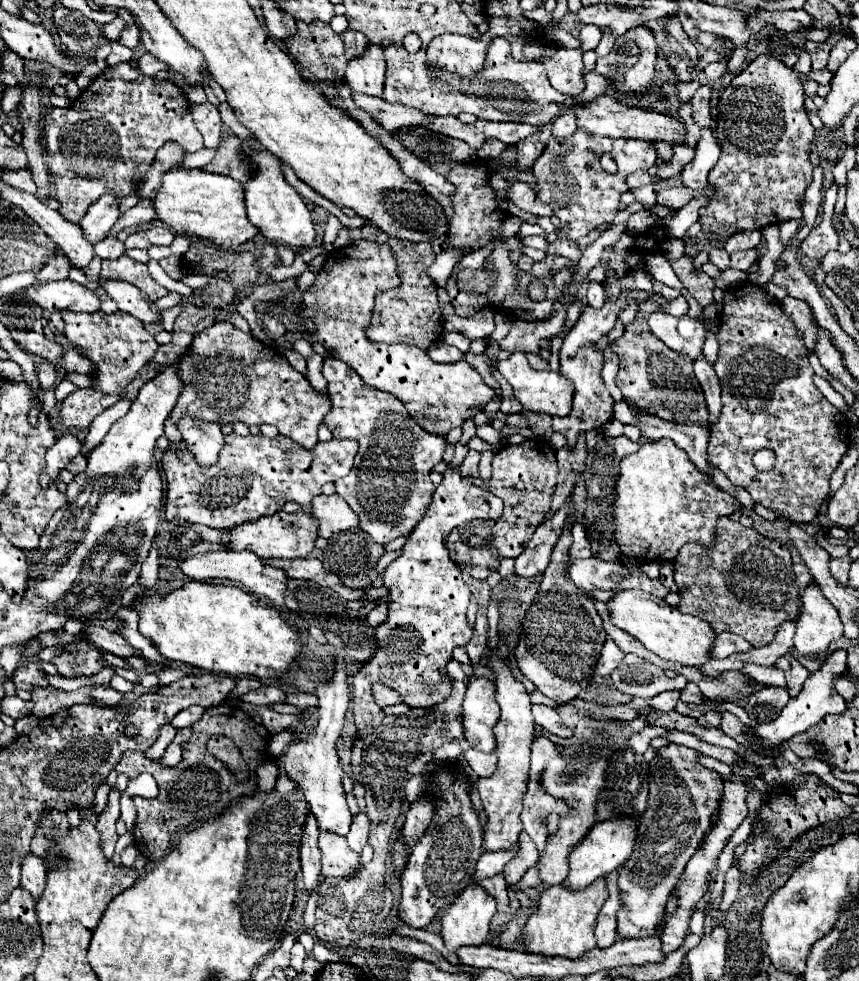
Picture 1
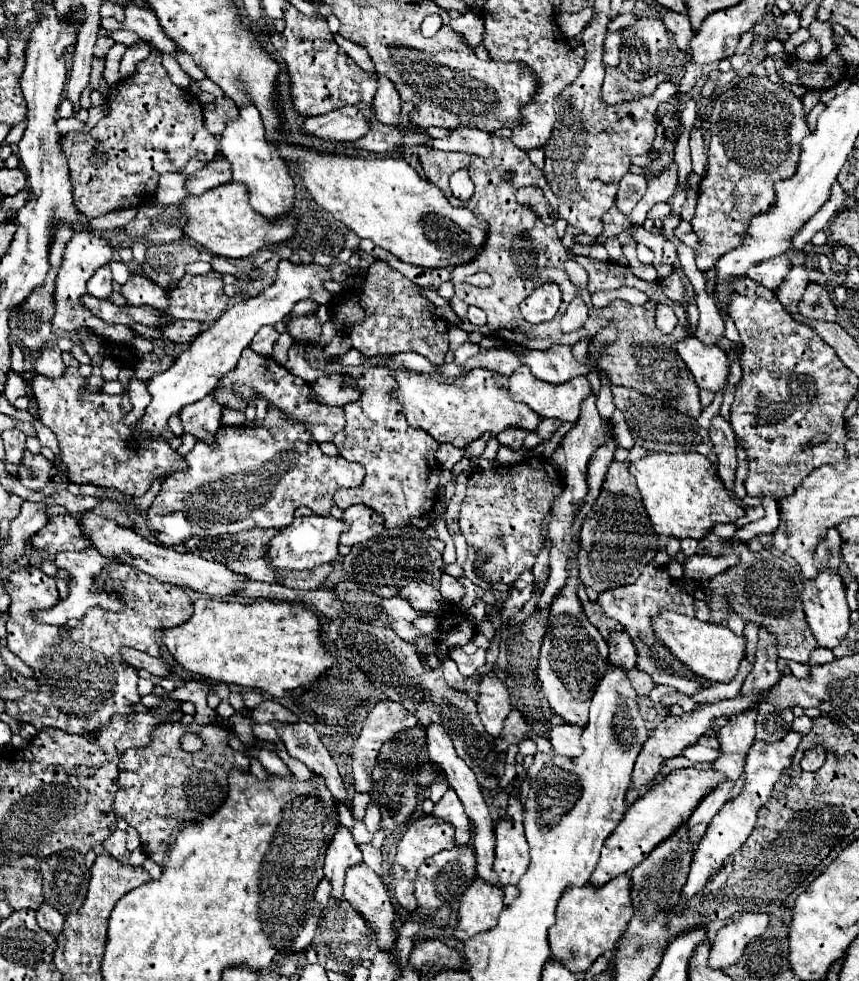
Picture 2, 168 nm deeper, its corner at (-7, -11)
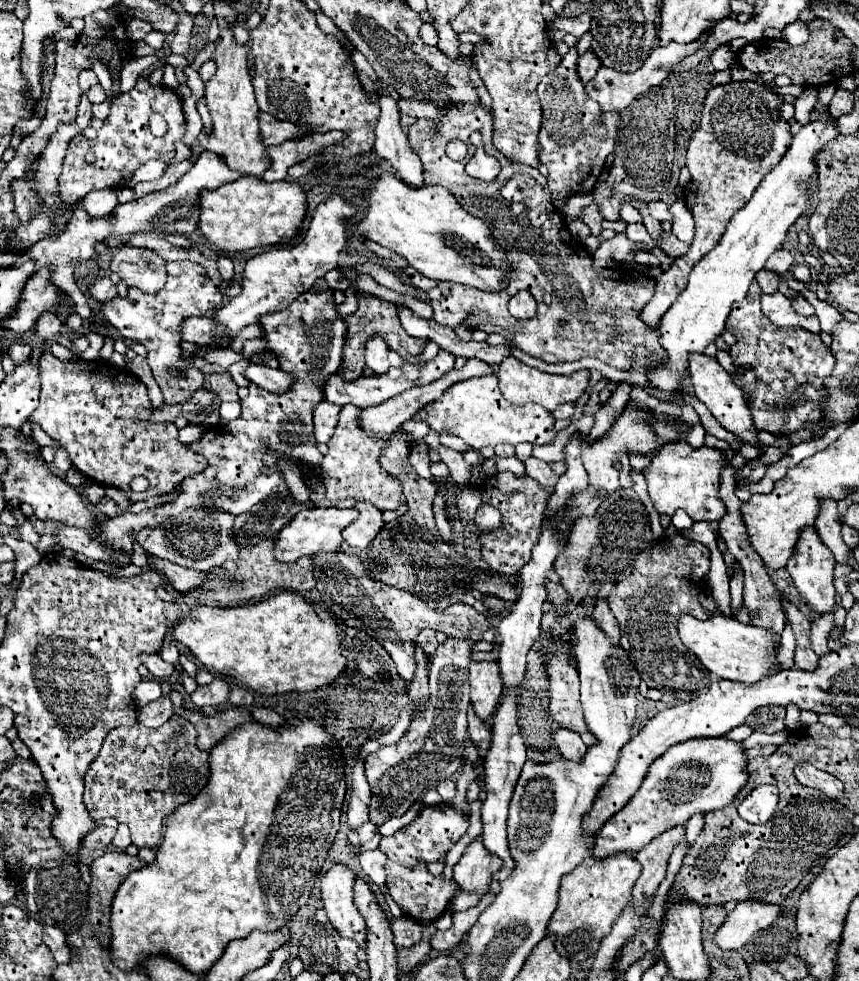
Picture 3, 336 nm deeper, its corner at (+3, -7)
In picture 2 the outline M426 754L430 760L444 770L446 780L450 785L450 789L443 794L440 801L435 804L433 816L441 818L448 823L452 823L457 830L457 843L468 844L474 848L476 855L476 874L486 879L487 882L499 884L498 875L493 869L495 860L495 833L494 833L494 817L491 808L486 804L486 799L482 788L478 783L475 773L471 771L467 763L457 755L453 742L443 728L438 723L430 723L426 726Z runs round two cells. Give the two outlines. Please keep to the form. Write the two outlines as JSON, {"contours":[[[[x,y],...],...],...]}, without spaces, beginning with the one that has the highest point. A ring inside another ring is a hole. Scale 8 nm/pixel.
{"contours":[[[[430,723],[426,726],[426,754],[430,760],[444,770],[446,780],[456,795],[461,800],[465,813],[467,813],[472,828],[471,846],[474,848],[476,855],[476,874],[486,879],[487,882],[499,884],[498,875],[493,869],[495,860],[495,833],[494,833],[494,817],[491,808],[486,804],[486,799],[482,788],[478,783],[475,773],[471,771],[467,763],[457,755],[453,742],[443,728],[438,723]]],[[[452,788],[447,789],[440,801],[435,804],[432,814],[435,818],[441,818],[448,823],[452,823],[452,826],[457,830],[458,844],[471,843],[472,828],[470,820],[465,813],[461,800]]]]}

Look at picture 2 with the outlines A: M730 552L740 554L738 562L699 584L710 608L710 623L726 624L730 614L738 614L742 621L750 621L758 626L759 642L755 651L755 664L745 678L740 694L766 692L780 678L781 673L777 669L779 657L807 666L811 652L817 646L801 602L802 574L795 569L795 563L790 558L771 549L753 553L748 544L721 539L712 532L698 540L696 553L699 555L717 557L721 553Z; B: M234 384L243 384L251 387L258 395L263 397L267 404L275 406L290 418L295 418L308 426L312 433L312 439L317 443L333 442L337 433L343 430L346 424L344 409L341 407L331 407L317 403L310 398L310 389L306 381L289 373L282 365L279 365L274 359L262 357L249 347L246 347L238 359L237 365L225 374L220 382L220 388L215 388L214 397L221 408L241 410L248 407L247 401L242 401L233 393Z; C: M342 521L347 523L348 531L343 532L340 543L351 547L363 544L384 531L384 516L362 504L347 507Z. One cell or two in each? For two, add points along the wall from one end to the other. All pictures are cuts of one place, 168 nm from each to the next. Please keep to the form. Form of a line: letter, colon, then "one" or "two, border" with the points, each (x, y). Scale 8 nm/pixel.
A: two, border (758, 626), (763, 625), (776, 638), (775, 650), (779, 656)
B: one
C: one

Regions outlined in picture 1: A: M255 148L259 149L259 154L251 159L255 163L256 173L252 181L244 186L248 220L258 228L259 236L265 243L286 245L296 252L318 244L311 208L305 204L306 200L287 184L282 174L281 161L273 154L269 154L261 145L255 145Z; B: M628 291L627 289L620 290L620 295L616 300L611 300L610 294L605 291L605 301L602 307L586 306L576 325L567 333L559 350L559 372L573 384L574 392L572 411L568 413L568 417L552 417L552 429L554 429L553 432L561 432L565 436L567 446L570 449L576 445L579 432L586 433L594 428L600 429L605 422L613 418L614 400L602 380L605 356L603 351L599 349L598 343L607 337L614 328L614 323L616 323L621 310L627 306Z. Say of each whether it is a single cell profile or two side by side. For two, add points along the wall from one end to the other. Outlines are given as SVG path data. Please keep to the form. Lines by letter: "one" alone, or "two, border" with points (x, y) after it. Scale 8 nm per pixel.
A: one
B: one

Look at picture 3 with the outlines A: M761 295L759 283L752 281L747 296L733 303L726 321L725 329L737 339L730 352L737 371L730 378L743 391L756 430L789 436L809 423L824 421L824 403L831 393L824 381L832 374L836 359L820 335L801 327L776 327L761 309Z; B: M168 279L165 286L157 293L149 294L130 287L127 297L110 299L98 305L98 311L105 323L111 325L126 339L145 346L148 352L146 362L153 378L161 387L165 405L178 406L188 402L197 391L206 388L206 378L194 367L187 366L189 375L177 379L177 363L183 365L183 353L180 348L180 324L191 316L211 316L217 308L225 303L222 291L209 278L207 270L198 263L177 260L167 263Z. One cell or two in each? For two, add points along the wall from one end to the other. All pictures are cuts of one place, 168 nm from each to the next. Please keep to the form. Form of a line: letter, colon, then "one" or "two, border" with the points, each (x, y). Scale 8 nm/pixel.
A: one
B: one

